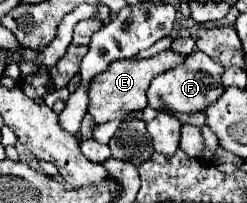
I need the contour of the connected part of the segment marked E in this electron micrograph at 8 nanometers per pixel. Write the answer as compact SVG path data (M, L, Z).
M166 49L150 59L142 59L142 57L132 57L132 59L124 59L124 61L114 61L110 63L110 67L96 75L90 83L90 105L88 105L88 113L94 117L96 123L106 123L112 119L120 119L126 111L142 111L148 107L148 97L146 97L146 89L150 87L150 81L160 75L166 69L172 69L174 65L180 65L186 59L186 55L176 53L172 49Z

